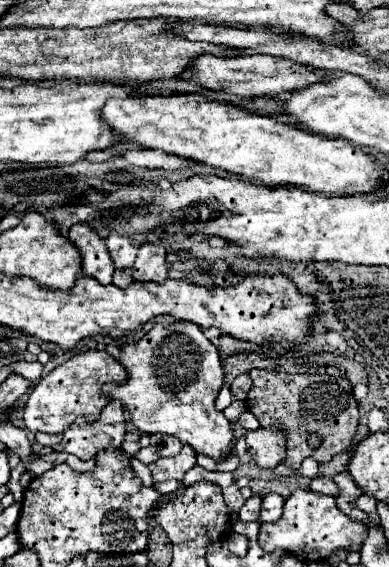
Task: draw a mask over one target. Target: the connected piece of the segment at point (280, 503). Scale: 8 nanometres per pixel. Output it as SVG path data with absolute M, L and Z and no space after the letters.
M268 494L262 500L262 510L260 510L260 520L262 522L276 522L282 516L284 508L284 498L278 494Z

